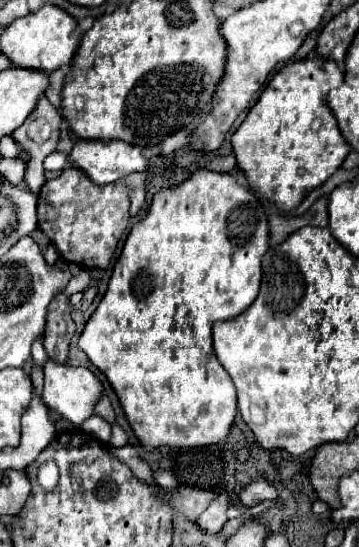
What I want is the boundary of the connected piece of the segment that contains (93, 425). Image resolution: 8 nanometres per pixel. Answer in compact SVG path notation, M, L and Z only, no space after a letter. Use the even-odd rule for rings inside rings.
M96 415L88 418L83 423L82 429L102 442L108 442L112 432L111 425Z

